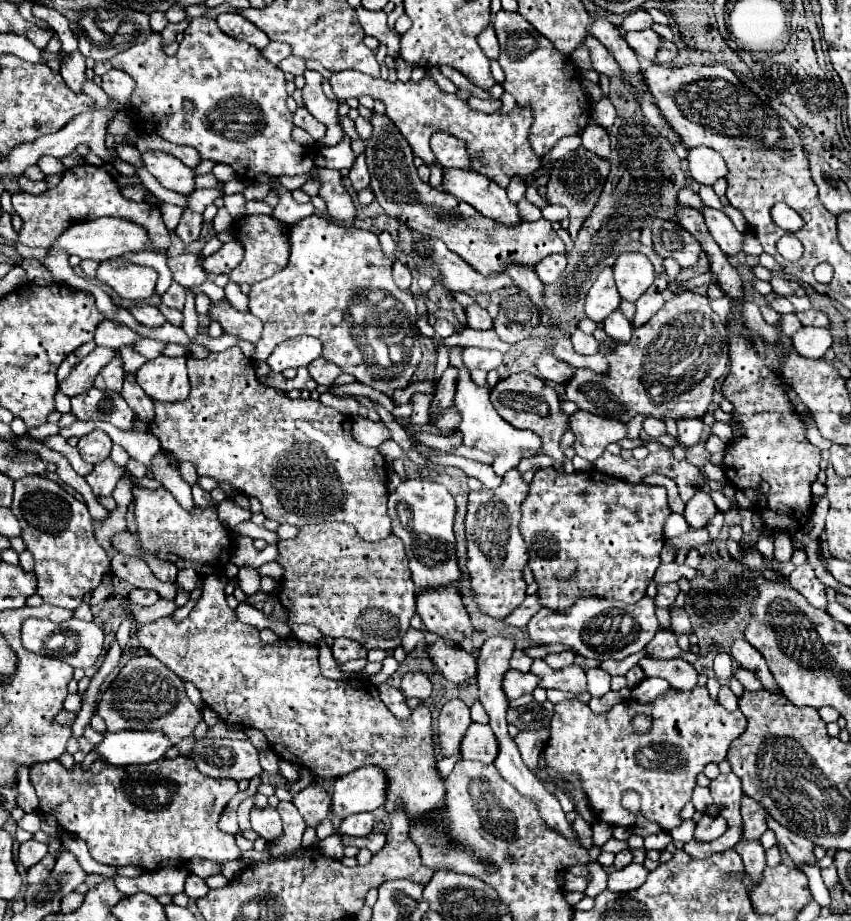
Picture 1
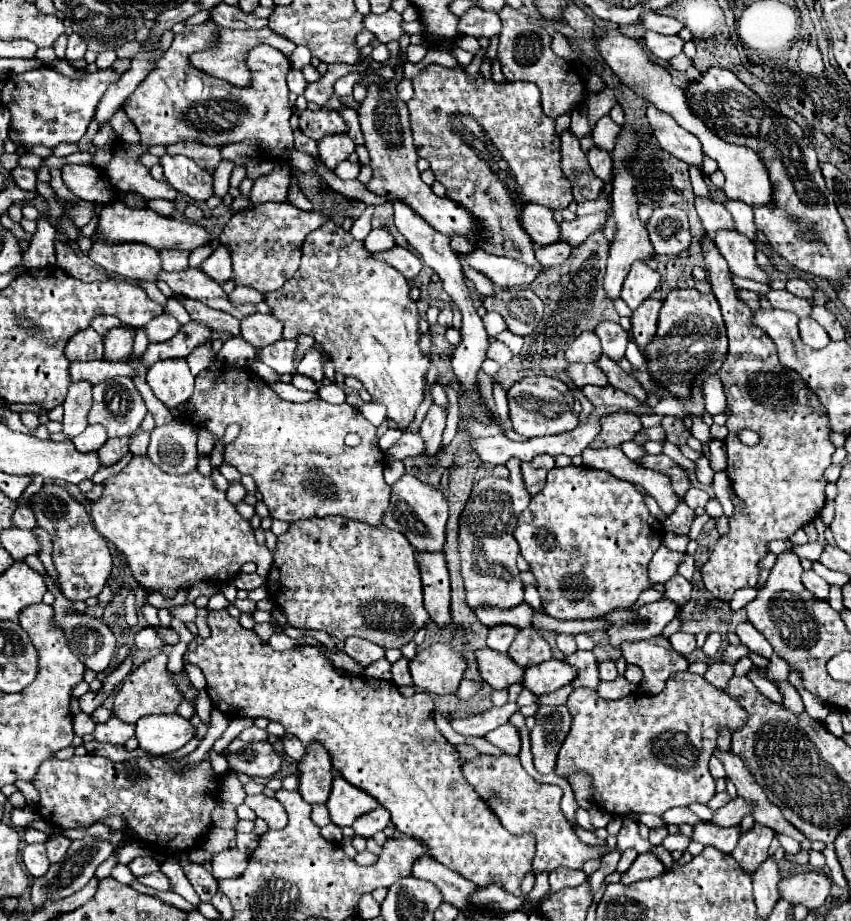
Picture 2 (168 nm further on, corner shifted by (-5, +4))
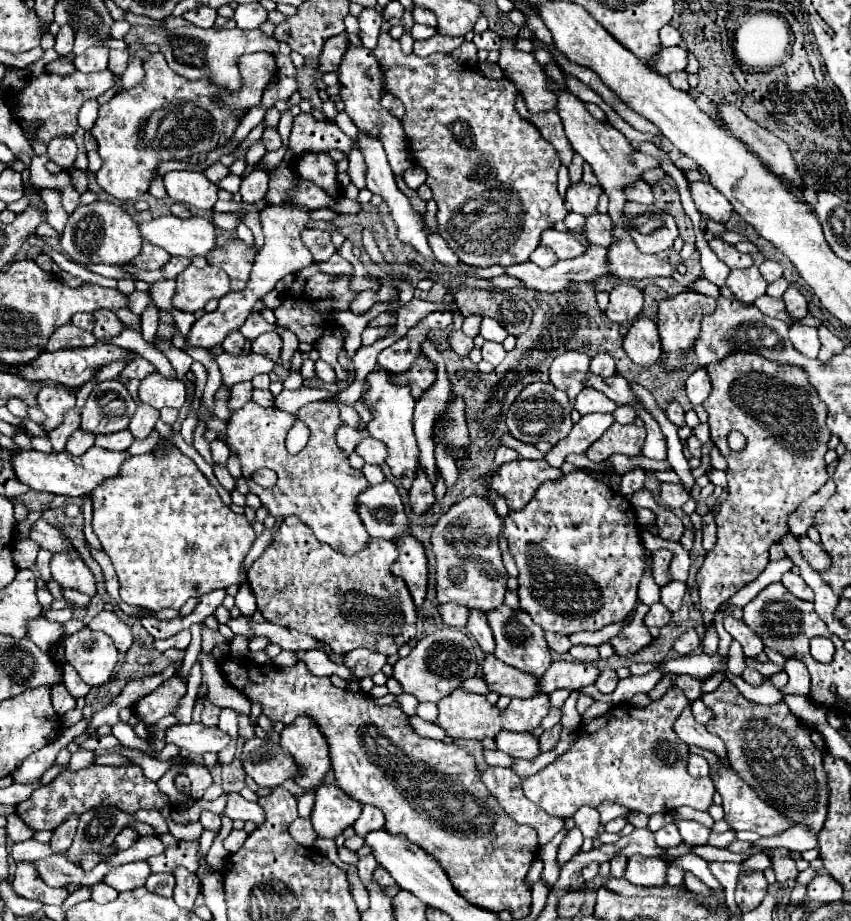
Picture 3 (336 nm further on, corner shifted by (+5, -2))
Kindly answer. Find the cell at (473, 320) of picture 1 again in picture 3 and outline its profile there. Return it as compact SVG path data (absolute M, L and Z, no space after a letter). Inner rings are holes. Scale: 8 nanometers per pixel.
M484 317L484 319L482 319L480 335L482 335L486 341L496 341L496 343L502 343L502 341L508 337L506 329L504 329L498 321L494 321L494 319L490 319L490 317Z

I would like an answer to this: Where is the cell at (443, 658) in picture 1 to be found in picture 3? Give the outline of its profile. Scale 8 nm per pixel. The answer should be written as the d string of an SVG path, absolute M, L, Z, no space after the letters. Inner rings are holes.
M486 655L482 663L482 675L488 689L498 695L528 699L538 693L538 677L528 675L524 671L516 671L514 667L502 663L494 655Z

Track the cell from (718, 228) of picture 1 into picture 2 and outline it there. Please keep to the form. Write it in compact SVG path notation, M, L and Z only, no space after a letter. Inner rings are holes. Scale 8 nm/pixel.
M718 231L714 239L720 255L728 261L732 273L770 285L770 275L756 263L756 245L738 231Z

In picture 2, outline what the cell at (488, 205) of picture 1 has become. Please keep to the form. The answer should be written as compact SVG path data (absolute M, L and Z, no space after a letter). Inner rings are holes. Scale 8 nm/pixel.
M524 205L522 209L522 227L530 237L534 237L534 243L538 245L550 245L560 241L560 227L554 221L550 209L542 205Z

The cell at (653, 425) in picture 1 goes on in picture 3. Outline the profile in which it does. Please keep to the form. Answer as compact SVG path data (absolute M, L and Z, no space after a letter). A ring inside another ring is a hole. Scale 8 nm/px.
M620 405L612 415L614 415L614 419L618 423L634 423L634 419L636 419L636 413L634 411L628 411L626 405Z

